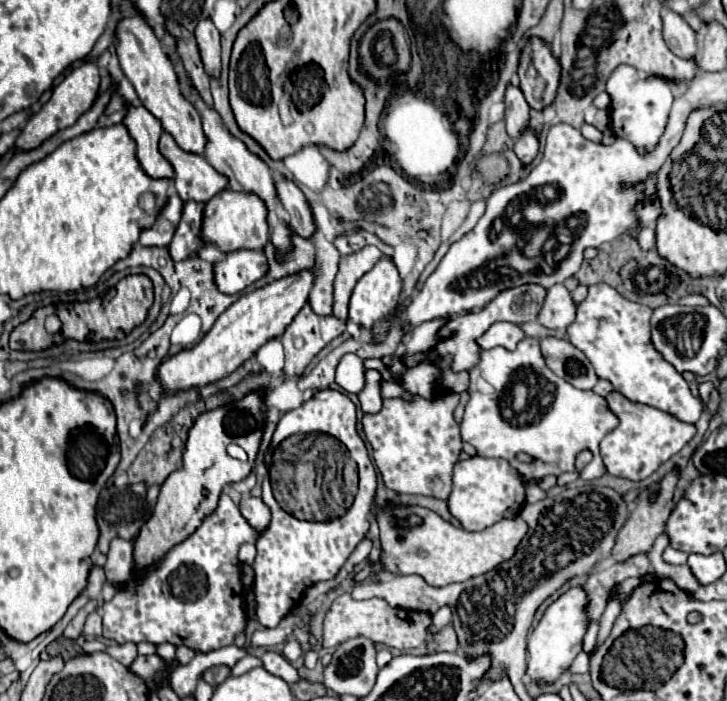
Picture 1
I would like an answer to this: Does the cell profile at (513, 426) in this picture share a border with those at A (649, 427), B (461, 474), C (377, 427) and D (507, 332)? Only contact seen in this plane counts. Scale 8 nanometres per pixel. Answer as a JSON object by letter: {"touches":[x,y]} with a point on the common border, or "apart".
{"A":{"touches":[606,434]},"B":{"touches":[504,459]},"C":{"touches":[460,433]},"D":{"touches":[505,347]}}

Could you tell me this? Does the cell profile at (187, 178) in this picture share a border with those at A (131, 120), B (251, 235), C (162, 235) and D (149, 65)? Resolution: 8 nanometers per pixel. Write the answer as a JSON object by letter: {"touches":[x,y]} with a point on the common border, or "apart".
{"A":{"touches":[164,155]},"B":{"touches":[215,195]},"C":{"touches":[177,193]},"D":{"touches":[178,145]}}

